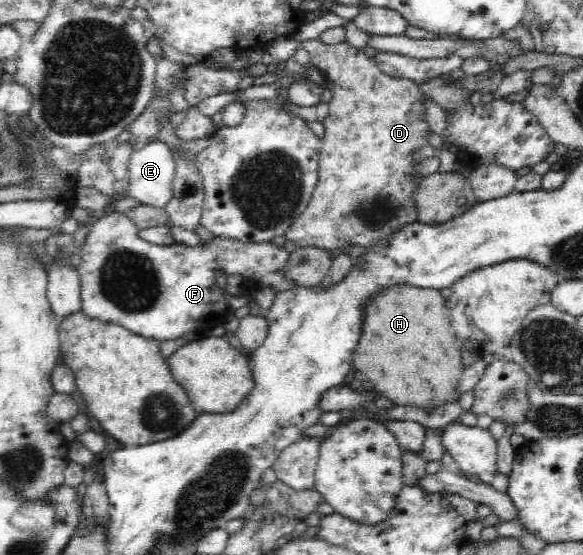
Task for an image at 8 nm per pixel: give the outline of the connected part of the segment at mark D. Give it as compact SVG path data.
M305 37L300 41L300 45L307 50L310 54L311 64L317 67L327 79L328 90L331 91L331 100L328 102L327 116L322 120L323 124L323 136L320 139L320 155L318 162L318 175L315 188L312 190L309 202L306 206L306 211L296 218L291 228L287 230L285 237L289 241L293 241L297 246L301 247L313 247L322 249L327 252L332 249L340 249L347 246L361 246L361 247L373 247L378 243L384 242L389 239L394 233L400 232L400 229L405 226L416 224L419 221L417 210L415 206L415 190L419 188L421 180L424 179L423 173L417 171L417 166L421 164L422 160L415 158L415 154L419 150L429 146L429 136L431 136L431 126L427 121L427 102L429 102L429 96L427 93L423 93L419 83L413 82L409 79L396 79L395 77L387 76L378 69L376 62L368 57L365 50L356 49L349 43L343 42L343 44L327 44L319 38Z

